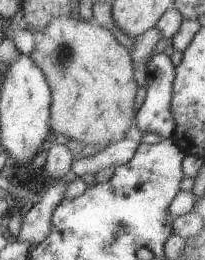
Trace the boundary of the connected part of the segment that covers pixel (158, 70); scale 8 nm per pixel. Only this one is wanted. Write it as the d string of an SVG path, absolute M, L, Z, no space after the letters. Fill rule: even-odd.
M157 53L148 59L145 71L146 97L135 112L133 122L142 133L152 132L166 139L174 130L170 98L175 65L166 54Z

